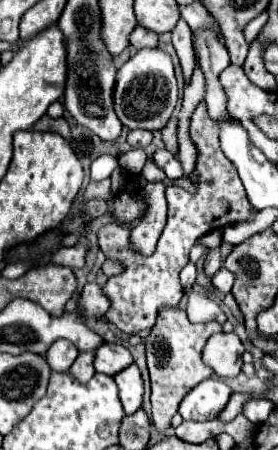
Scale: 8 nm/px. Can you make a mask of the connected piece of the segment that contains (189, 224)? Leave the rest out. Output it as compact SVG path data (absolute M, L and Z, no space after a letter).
M201 105L195 109L191 117L191 139L195 141L199 149L199 159L195 167L195 171L199 173L197 193L191 195L185 189L179 189L178 186L167 186L167 205L169 205L167 225L157 241L155 253L145 257L131 249L129 225L121 225L113 221L103 225L97 233L101 251L109 259L119 259L125 263L125 271L121 275L109 277L107 285L103 287L111 299L107 319L113 319L113 325L117 325L123 333L133 335L139 331L149 331L149 327L153 327L157 319L159 307L179 305L183 297L179 273L189 263L189 251L197 243L199 237L207 235L209 231L223 229L225 225L233 225L257 215L257 211L249 209L249 203L245 199L245 189L241 187L237 169L233 167L233 163L229 163L229 159L225 159L225 155L221 155L221 147L217 143L217 129L213 127L213 123L209 123L205 109Z

